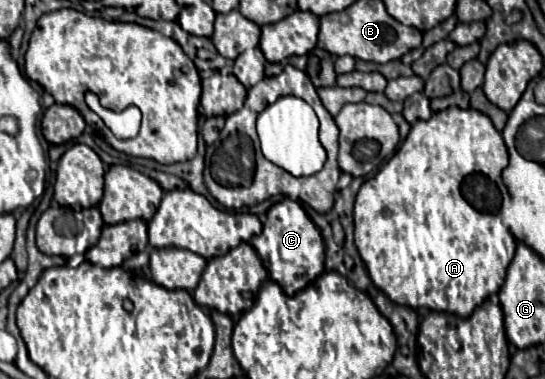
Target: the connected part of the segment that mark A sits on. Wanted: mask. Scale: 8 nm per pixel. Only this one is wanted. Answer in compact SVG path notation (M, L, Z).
M447 108L441 112L435 112L427 122L415 122L411 126L409 136L405 138L405 142L401 144L401 148L395 152L395 156L375 174L373 180L367 180L359 194L356 195L353 209L354 221L354 243L365 262L365 268L371 276L371 280L375 282L377 288L381 288L395 304L399 306L409 306L413 310L425 306L437 312L449 312L455 316L471 316L473 310L487 300L491 294L499 292L499 288L505 282L505 274L507 274L507 266L513 260L513 254L519 244L519 240L515 240L511 236L511 232L503 226L499 210L501 210L501 202L503 202L503 194L507 192L505 184L501 182L501 172L509 162L509 154L505 148L505 142L501 138L501 134L495 130L493 122L489 120L489 116L485 116L479 110L461 110L461 108Z

